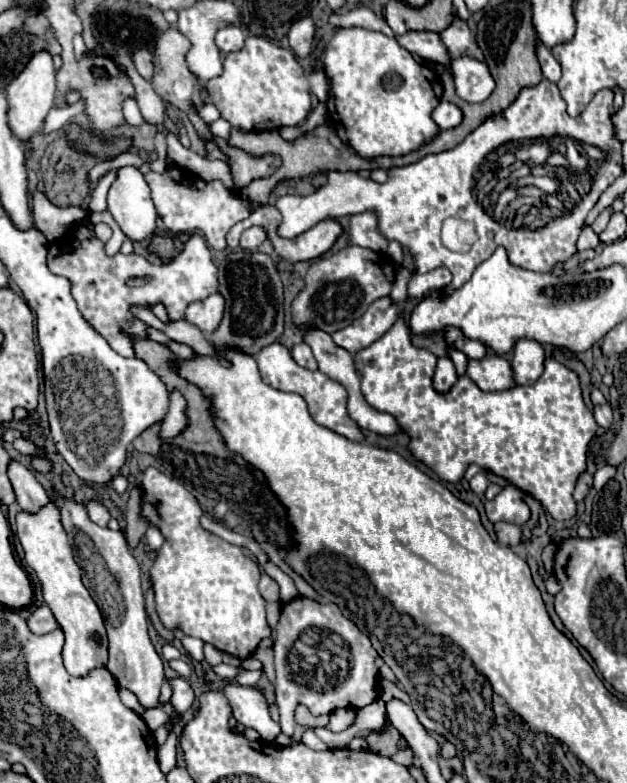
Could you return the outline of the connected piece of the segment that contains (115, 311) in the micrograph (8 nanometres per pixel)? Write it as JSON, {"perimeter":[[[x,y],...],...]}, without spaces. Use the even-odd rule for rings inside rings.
{"perimeter":[[[85,222],[81,224],[81,228],[71,230],[71,234],[67,232],[61,240],[49,244],[47,264],[53,274],[65,276],[71,282],[71,294],[83,318],[109,342],[109,346],[115,352],[127,358],[133,356],[133,342],[129,336],[121,334],[121,330],[127,330],[133,336],[145,336],[147,330],[147,326],[141,320],[131,316],[129,312],[131,304],[149,306],[155,302],[163,302],[171,320],[183,320],[189,302],[203,300],[205,296],[217,292],[217,268],[211,262],[209,246],[197,232],[191,234],[191,238],[185,242],[183,252],[177,254],[169,264],[151,266],[139,254],[107,256],[103,250],[103,242],[97,240],[93,234],[93,224]],[[145,274],[151,276],[151,282],[147,282],[145,286],[125,284],[129,276]]]}

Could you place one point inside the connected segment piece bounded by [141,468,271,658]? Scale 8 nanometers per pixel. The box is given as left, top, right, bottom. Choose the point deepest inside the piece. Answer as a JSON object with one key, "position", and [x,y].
{"position":[207,586]}

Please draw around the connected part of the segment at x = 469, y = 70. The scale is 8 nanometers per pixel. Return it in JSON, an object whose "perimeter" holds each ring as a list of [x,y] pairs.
{"perimeter":[[[461,56],[453,60],[453,78],[457,96],[465,102],[483,102],[495,88],[495,80],[489,74],[487,64]]]}

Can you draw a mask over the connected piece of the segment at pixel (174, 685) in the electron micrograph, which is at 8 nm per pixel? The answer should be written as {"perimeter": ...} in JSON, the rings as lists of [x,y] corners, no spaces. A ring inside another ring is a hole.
{"perimeter":[[[179,676],[177,678],[167,678],[167,680],[169,680],[171,690],[173,690],[173,694],[171,694],[171,706],[173,706],[173,716],[175,716],[175,714],[185,712],[193,704],[195,696],[193,696],[193,690],[191,690],[187,680],[183,680]]]}

